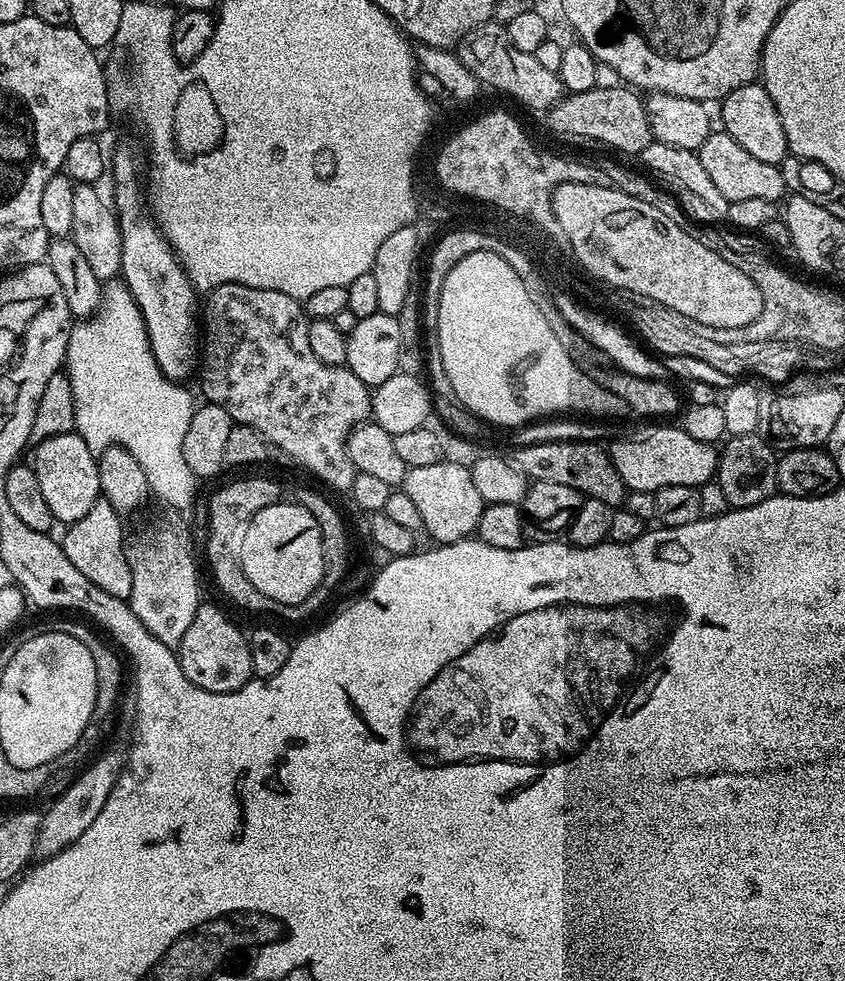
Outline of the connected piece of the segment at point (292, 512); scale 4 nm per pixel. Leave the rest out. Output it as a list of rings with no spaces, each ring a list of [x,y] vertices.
[[[277,502],[258,510],[258,514],[254,514],[246,526],[242,538],[242,570],[248,581],[262,594],[266,594],[266,598],[274,598],[279,604],[297,604],[307,598],[324,579],[323,538],[310,510],[297,502],[284,503]]]

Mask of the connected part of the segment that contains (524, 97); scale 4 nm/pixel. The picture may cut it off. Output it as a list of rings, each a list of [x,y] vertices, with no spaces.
[[[484,30],[473,35],[467,44],[466,63],[481,85],[489,84],[490,87],[513,96],[518,103],[525,104],[528,108],[544,108],[543,110],[551,109],[565,95],[559,75],[545,70],[533,53],[518,50],[518,46],[511,44],[507,35],[491,36],[488,30]]]

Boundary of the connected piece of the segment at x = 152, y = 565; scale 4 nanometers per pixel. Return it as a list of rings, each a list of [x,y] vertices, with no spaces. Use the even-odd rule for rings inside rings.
[[[160,516],[152,517],[144,523],[126,542],[127,560],[131,568],[131,594],[128,597],[132,613],[139,618],[148,631],[170,649],[179,649],[194,614],[198,614],[202,603],[200,580],[196,577],[196,564],[188,553],[188,544],[180,537],[180,532],[172,524],[167,524]]]

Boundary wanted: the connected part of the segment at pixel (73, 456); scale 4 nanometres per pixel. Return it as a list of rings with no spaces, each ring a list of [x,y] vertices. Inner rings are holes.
[[[75,431],[67,432],[61,436],[55,436],[35,445],[36,460],[34,467],[38,474],[38,482],[42,485],[42,495],[46,497],[46,503],[50,506],[50,514],[53,521],[62,522],[61,525],[72,524],[78,518],[82,518],[94,506],[94,502],[101,499],[100,483],[98,482],[97,457],[86,446],[86,442]]]

